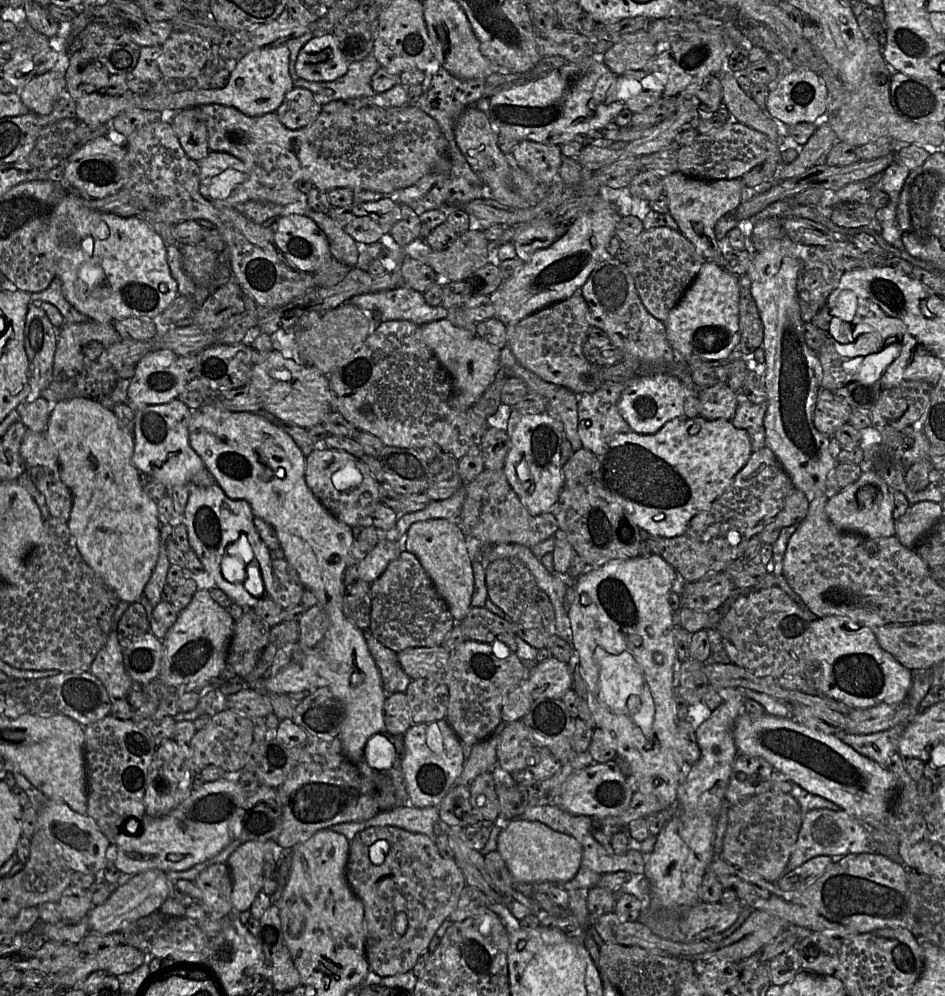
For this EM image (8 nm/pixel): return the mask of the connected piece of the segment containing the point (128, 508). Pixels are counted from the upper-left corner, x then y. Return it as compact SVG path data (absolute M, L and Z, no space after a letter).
M89 398L65 399L52 404L52 410L45 434L56 450L61 479L72 494L73 505L67 524L71 534L75 538L82 557L106 586L116 594L119 601L128 602L130 604L139 601L158 559L160 547L160 521L158 519L157 501L152 499L141 487L139 480L140 472L132 462L135 447L133 436L120 429L117 418L112 410L102 406L98 400Z

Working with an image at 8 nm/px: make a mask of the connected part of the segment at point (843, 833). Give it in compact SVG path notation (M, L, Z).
M826 808L813 809L803 817L786 871L791 871L816 856L843 857L847 854L877 853L880 850L883 850L883 847L872 838L869 828L846 811L833 811Z

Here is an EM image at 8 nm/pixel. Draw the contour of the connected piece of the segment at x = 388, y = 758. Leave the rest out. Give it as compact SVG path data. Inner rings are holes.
M378 733L374 735L367 743L366 758L371 758L373 760L373 767L375 768L375 770L379 770L382 772L388 772L389 769L392 769L392 767L395 765L396 751L397 751L397 757L400 759L400 768L401 768L401 761L404 756L403 735Z

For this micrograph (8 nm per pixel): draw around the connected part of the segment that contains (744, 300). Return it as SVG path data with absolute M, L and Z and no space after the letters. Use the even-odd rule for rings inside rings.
M746 273L737 274L739 300L739 326L741 339L737 350L743 355L753 354L762 348L764 327L755 300L751 295L751 280Z

